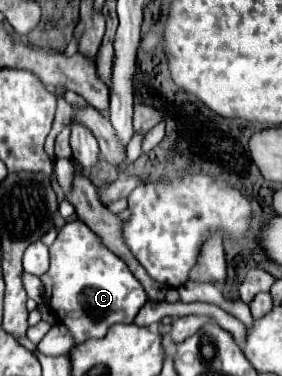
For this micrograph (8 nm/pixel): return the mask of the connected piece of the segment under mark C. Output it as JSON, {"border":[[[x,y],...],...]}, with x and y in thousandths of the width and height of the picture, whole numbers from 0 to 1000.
{"border":[[[291,585],[234,590],[213,606],[199,644],[177,654],[177,713],[149,734],[149,755],[156,803],[241,867],[270,915],[312,899],[369,899],[397,862],[468,862],[525,798],[440,691],[369,660],[362,638]]]}

